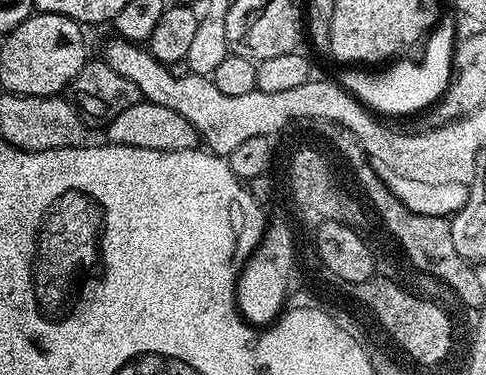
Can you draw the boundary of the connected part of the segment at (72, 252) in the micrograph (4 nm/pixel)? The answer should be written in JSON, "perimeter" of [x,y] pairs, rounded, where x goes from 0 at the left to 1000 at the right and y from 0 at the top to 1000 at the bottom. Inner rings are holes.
{"perimeter":[[[171,496],[132,501],[91,544],[82,587],[74,587],[74,619],[66,619],[66,675],[58,683],[58,768],[66,768],[66,811],[74,811],[82,853],[132,864],[132,853],[156,843],[165,811],[173,811],[173,779],[187,757],[206,757],[222,725],[214,685],[220,632],[222,555],[198,512],[181,512]],[[99,800],[109,832],[99,824]]]}

